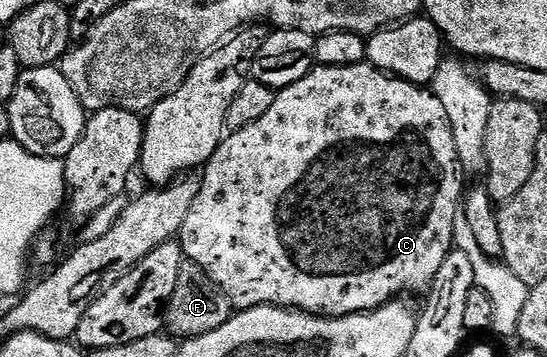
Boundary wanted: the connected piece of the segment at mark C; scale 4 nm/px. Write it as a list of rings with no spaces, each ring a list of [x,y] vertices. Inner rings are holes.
[[[367,62],[355,64],[354,66],[346,66],[345,68],[317,66],[306,74],[306,78],[302,78],[290,86],[279,89],[276,93],[274,106],[270,106],[270,111],[263,118],[258,118],[258,122],[250,122],[250,126],[229,131],[225,135],[224,142],[220,145],[220,151],[216,153],[216,157],[213,160],[208,161],[206,167],[203,169],[198,198],[194,198],[194,206],[190,206],[190,214],[186,214],[186,222],[180,227],[178,243],[184,249],[185,257],[197,264],[212,279],[213,284],[231,300],[233,309],[236,310],[275,306],[307,312],[314,316],[353,316],[359,312],[372,312],[375,308],[381,308],[383,304],[391,304],[397,298],[403,297],[400,296],[403,292],[427,293],[432,287],[433,280],[436,279],[438,270],[442,270],[442,262],[440,260],[440,198],[444,196],[444,192],[457,192],[461,197],[466,192],[464,180],[460,177],[460,168],[455,162],[456,156],[452,152],[455,148],[458,148],[457,141],[453,138],[452,123],[448,116],[444,114],[442,102],[436,97],[435,92],[429,90],[427,87],[419,84],[411,84],[405,80],[398,80],[395,76],[389,76],[388,73],[372,67]]]

